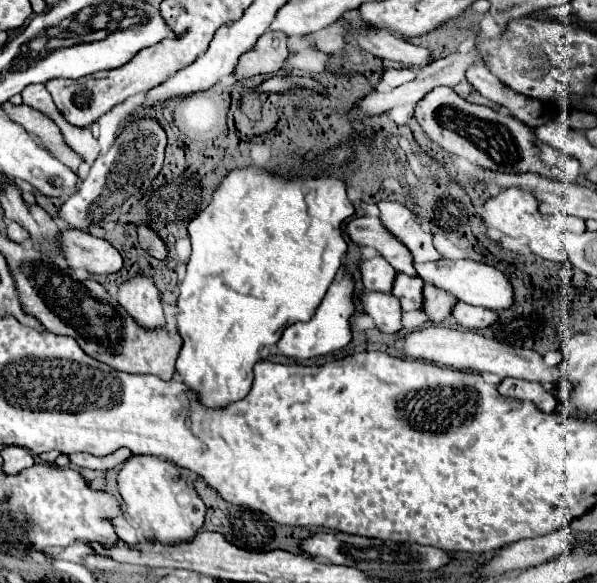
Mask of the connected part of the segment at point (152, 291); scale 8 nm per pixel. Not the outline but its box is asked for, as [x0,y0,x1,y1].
[118,275,164,329]

